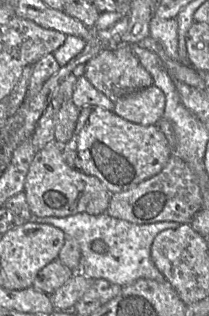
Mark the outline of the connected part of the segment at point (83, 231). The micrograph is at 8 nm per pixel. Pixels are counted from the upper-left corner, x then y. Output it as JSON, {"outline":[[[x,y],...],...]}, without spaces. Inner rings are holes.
{"outline":[[[77,213],[66,217],[31,215],[28,222],[53,225],[61,229],[65,237],[75,238],[81,250],[80,266],[76,272],[80,272],[91,279],[105,279],[120,287],[130,285],[138,279],[152,279],[158,282],[166,280],[152,261],[151,245],[159,232],[174,229],[181,224],[175,221],[136,224],[114,218],[107,213],[99,215]],[[94,240],[104,241],[107,245],[107,251],[105,253],[93,251],[91,246]]]}

